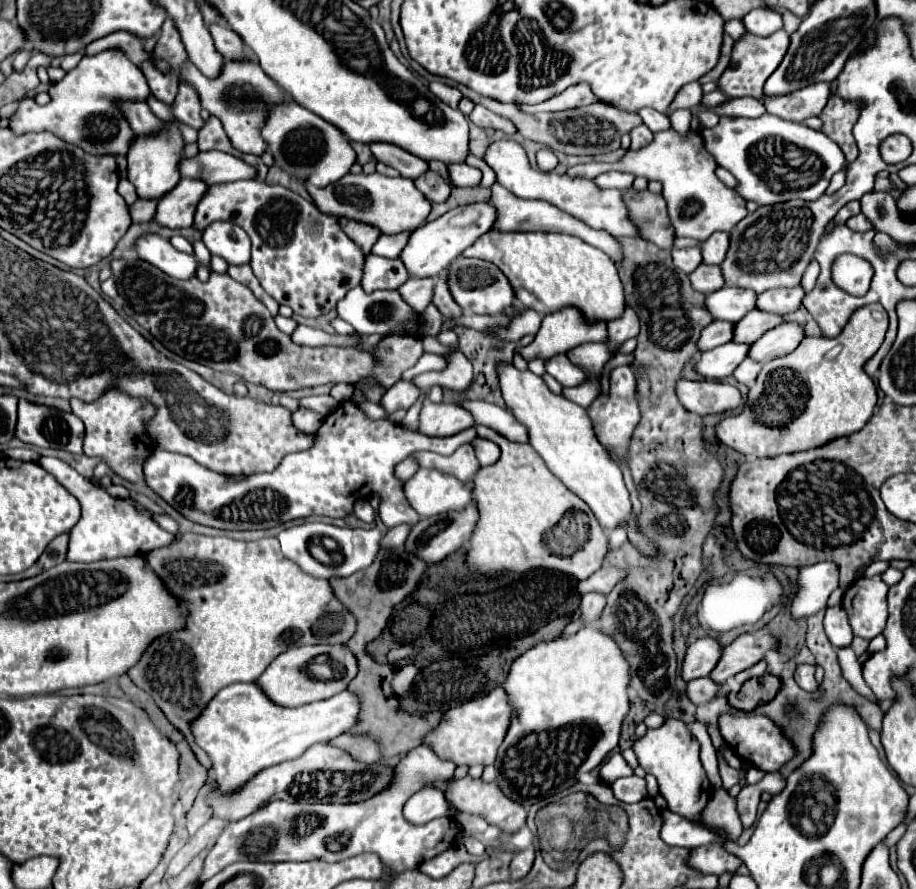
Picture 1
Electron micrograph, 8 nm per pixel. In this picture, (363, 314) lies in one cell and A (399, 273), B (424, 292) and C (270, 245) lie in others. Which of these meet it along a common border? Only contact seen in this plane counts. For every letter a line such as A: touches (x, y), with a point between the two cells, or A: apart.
A: touches (375, 290)
B: touches (405, 301)
C: touches (346, 293)

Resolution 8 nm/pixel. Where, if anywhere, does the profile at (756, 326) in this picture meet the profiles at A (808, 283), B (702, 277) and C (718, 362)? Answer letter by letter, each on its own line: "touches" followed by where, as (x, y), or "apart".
A: apart
B: apart
C: touches (739, 342)

